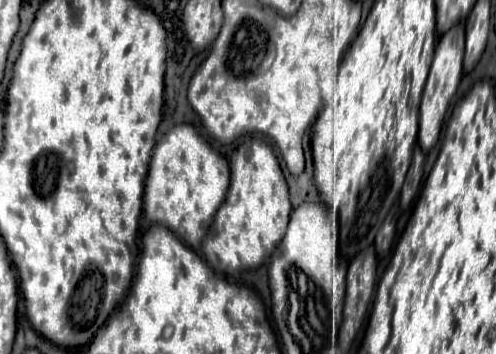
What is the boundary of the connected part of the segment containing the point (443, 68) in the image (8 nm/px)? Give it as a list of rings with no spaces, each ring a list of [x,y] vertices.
[[[456,24],[452,30],[448,30],[438,46],[436,46],[436,54],[434,54],[434,62],[430,68],[430,76],[422,94],[422,104],[420,104],[420,132],[418,132],[418,144],[424,152],[430,152],[442,132],[442,124],[446,118],[446,112],[450,108],[450,102],[458,90],[460,78],[462,78],[462,56],[464,56],[464,24]]]

